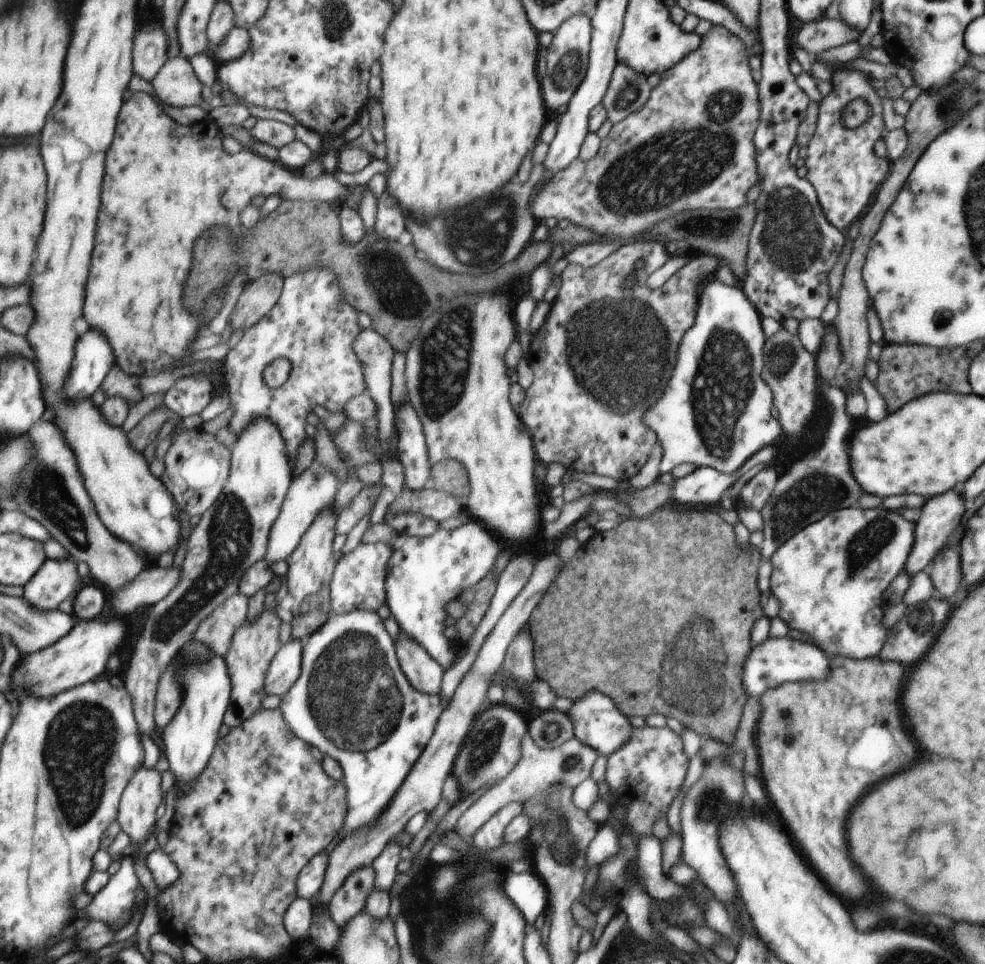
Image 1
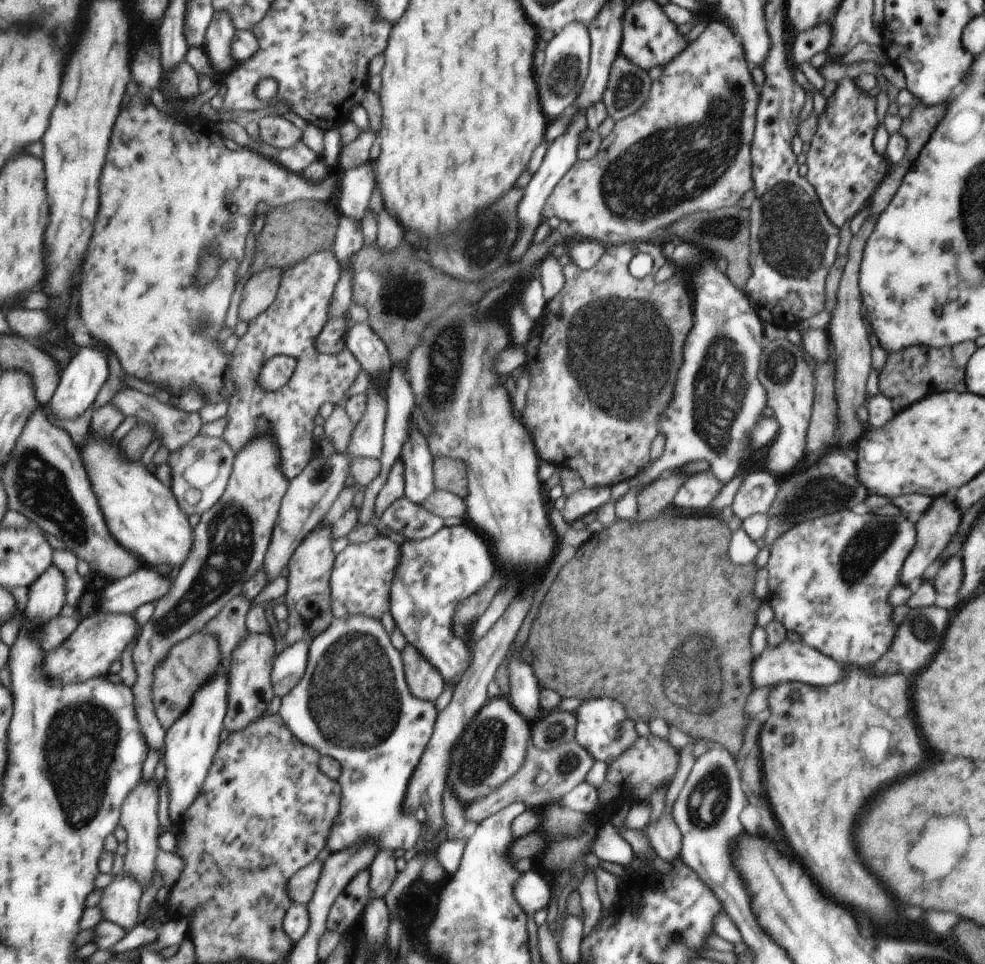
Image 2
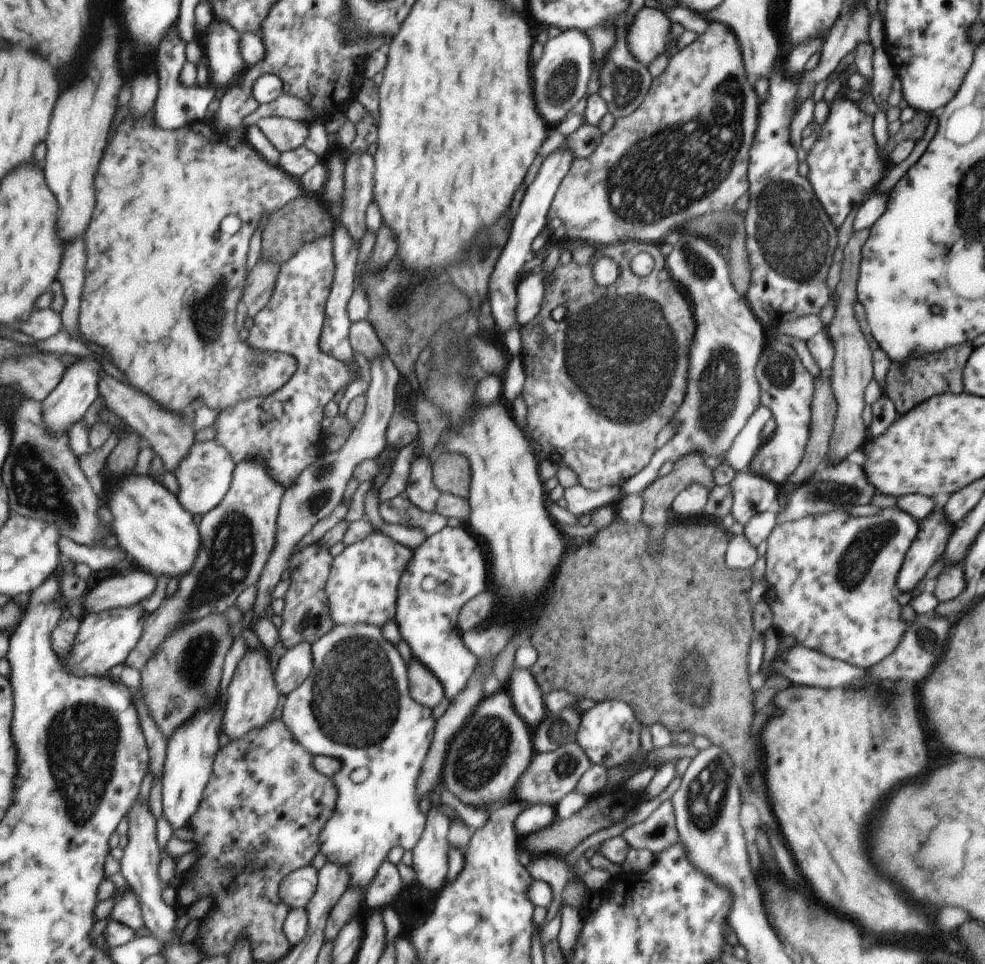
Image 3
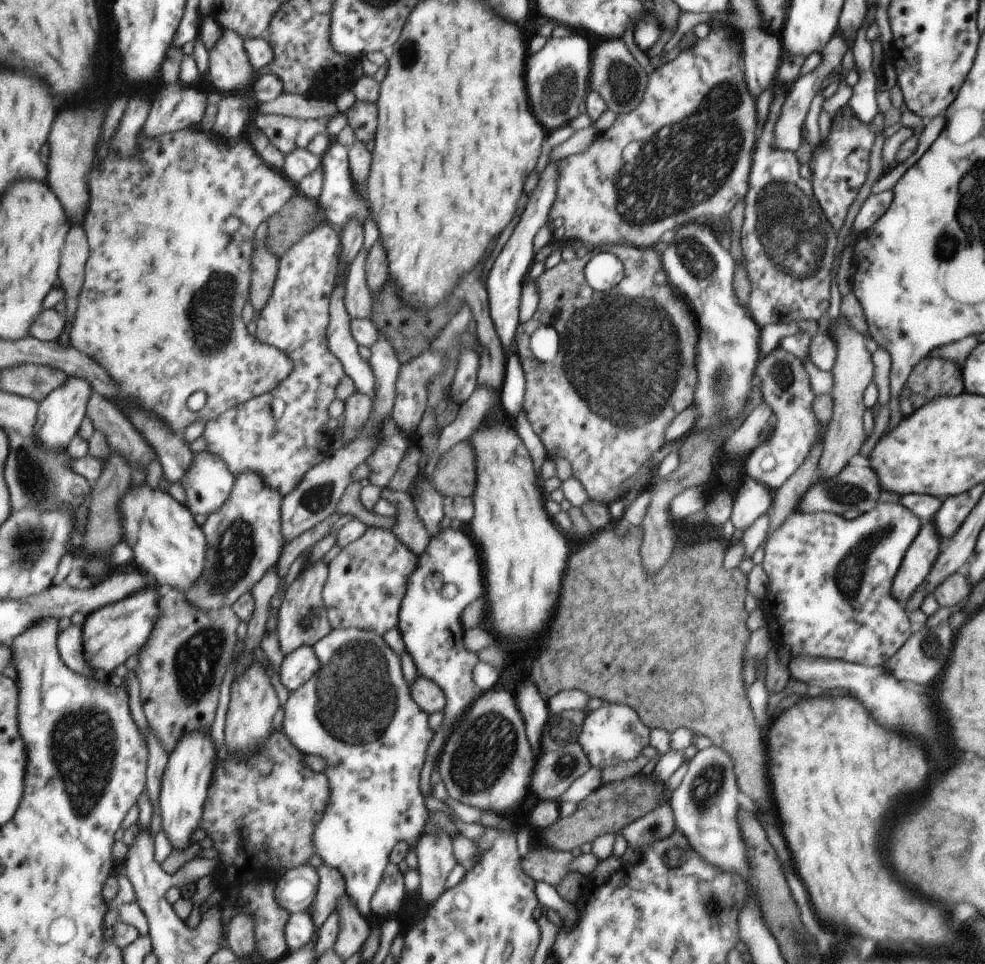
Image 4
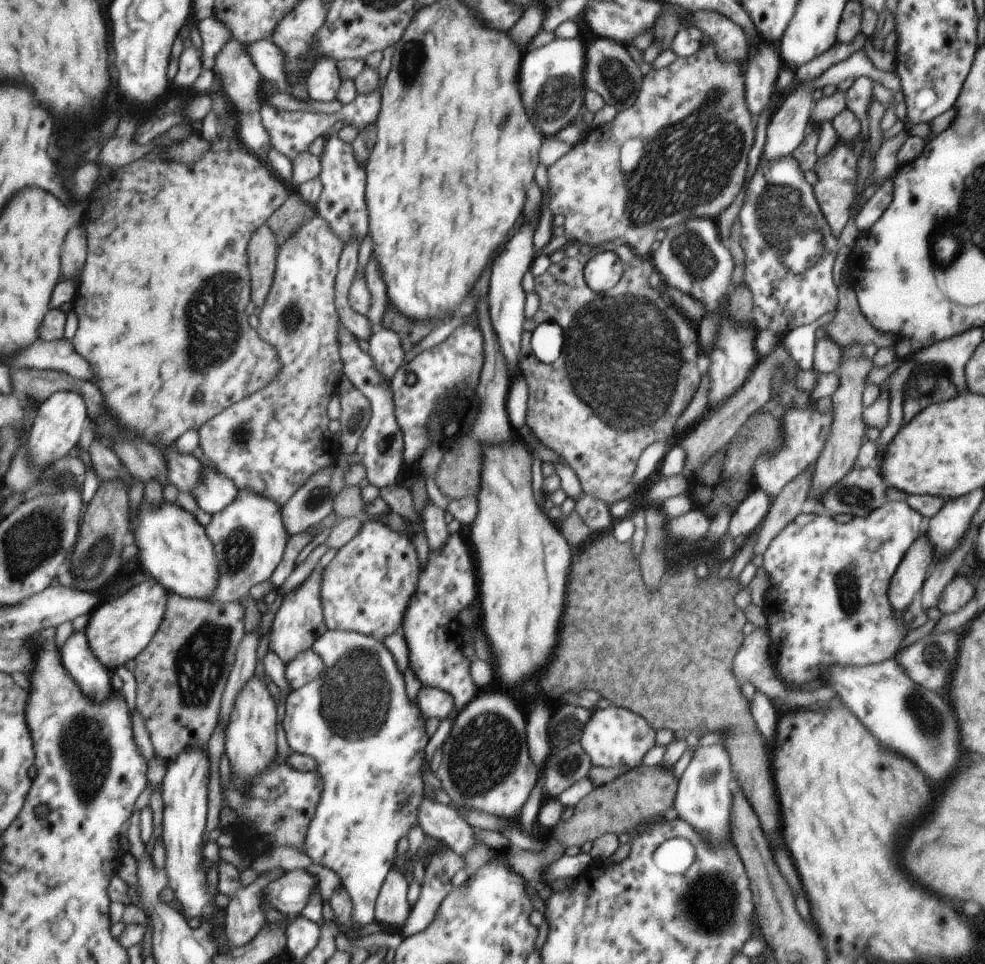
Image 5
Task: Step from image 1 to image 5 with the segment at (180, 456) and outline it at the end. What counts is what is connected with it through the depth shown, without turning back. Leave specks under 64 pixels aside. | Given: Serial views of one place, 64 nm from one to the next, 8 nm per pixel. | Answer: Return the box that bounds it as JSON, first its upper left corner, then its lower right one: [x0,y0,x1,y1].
[191,458,239,515]

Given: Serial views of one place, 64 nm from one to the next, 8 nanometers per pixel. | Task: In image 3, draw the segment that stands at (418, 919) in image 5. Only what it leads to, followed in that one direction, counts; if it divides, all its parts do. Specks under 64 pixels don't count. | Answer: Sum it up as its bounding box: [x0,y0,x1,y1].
[412,809,450,891]

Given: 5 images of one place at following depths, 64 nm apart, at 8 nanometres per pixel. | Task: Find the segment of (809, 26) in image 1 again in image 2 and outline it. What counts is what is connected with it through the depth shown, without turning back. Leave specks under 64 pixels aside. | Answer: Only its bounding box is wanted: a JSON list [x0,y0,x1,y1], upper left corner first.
[792,22,831,68]

